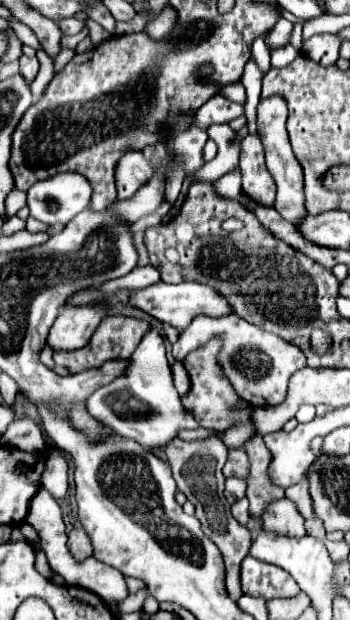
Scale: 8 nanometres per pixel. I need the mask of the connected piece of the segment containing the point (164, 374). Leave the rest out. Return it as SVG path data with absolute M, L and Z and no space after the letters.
M156 328L146 332L144 340L132 354L132 362L126 372L114 382L94 390L94 394L86 400L86 408L96 420L112 426L120 436L132 438L146 448L162 448L166 442L176 438L180 428L198 428L196 420L180 406L180 394L172 384L164 340Z

